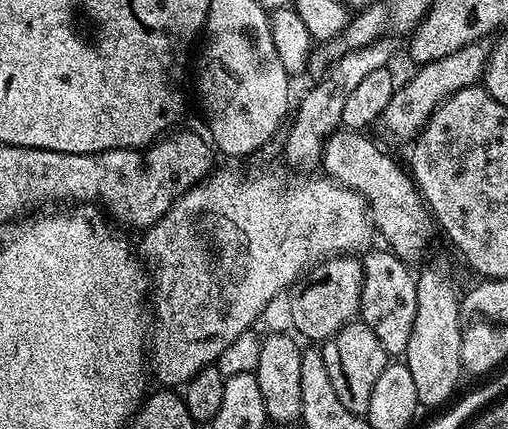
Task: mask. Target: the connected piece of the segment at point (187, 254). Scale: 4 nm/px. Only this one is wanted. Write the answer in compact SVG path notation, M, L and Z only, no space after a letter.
M231 167L225 168L224 171L212 170L211 174L206 179L202 179L196 187L190 187L152 227L146 228L144 235L147 236L143 239L144 256L142 255L142 258L145 260L150 278L153 280L153 334L149 339L149 363L153 368L154 378L156 375L163 382L160 384L164 388L182 388L193 376L201 373L201 369L218 364L221 353L225 353L225 349L229 349L229 345L233 345L233 341L237 341L237 337L248 334L254 328L251 326L262 317L263 310L283 290L286 292L292 285L298 284L316 263L330 259L333 255L363 253L372 246L371 212L367 210L367 201L363 196L319 173L291 174L295 175L286 175L283 171L253 171L246 175L245 172L234 171Z

